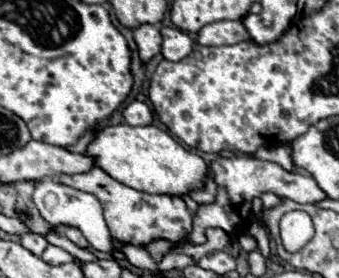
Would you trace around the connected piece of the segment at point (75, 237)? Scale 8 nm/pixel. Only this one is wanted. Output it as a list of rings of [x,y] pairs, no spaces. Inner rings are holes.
[[[62,227],[62,235],[66,235],[74,245],[78,245],[82,249],[88,249],[90,247],[88,241],[84,239],[84,235],[78,229],[74,229],[74,227]]]

